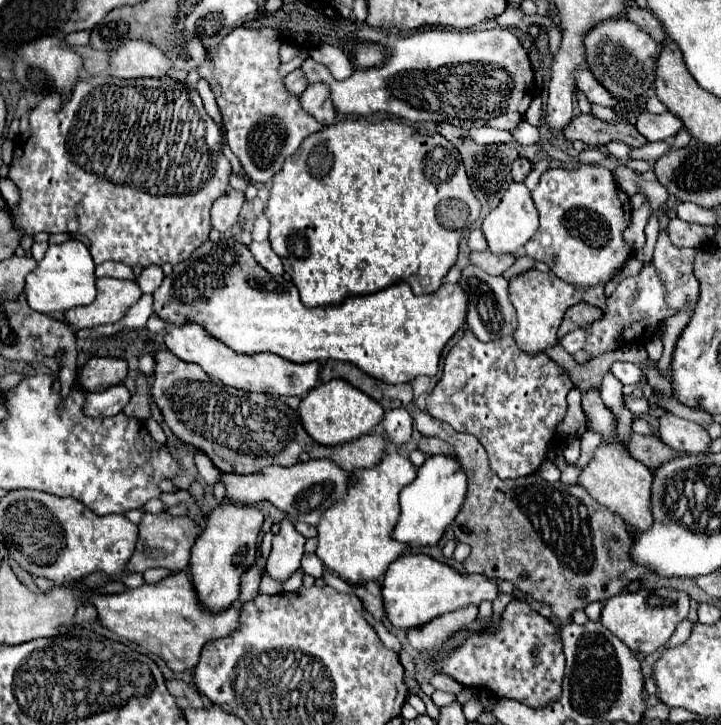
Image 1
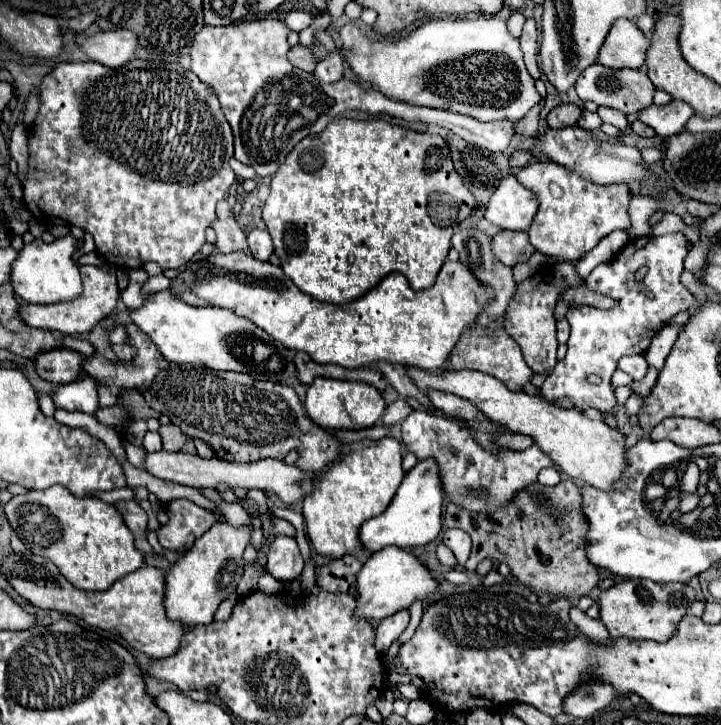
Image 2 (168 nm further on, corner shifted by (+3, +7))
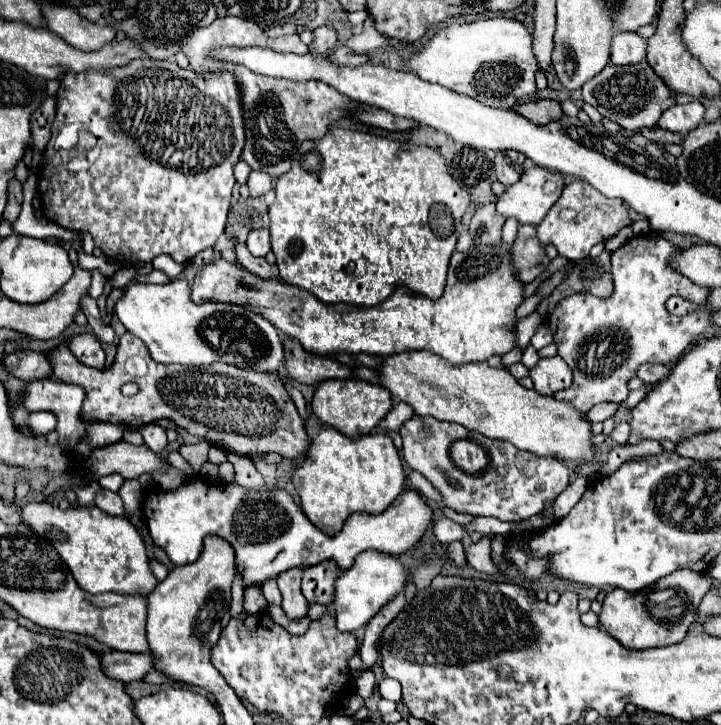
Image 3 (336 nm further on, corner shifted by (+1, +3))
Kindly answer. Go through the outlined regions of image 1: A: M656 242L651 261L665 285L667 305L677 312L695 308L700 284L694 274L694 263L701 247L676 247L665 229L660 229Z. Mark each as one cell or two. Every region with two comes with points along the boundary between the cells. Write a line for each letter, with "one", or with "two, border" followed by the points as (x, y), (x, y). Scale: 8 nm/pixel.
A: one

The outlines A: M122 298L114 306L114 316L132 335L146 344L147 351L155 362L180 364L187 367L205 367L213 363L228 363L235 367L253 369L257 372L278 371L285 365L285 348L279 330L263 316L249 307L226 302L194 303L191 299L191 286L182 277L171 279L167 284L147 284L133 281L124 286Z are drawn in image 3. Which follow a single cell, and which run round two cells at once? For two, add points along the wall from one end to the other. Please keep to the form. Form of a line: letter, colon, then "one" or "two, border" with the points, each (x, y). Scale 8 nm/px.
A: one

